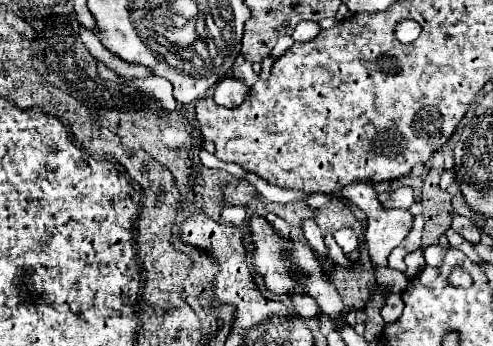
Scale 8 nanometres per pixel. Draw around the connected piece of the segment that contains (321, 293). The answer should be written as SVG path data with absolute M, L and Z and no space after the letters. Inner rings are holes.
M257 215L251 217L249 229L251 229L251 237L253 237L255 247L257 247L253 251L253 265L255 265L255 271L265 279L267 287L275 293L291 293L291 295L293 293L309 293L309 295L313 295L319 303L319 313L331 315L335 321L335 329L337 329L343 321L341 315L345 313L345 307L343 307L341 297L335 291L331 279L325 277L317 255L303 243L279 239L277 233L273 231L273 227Z

